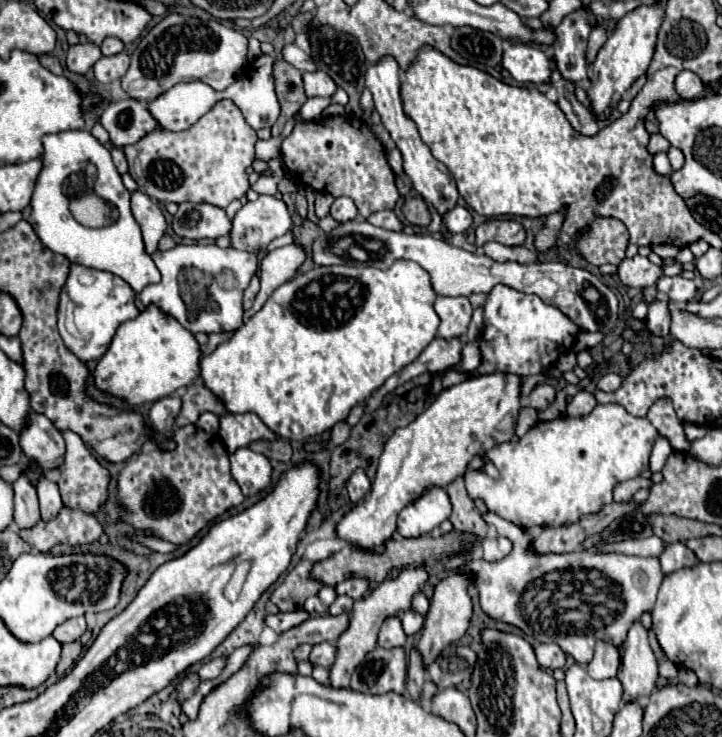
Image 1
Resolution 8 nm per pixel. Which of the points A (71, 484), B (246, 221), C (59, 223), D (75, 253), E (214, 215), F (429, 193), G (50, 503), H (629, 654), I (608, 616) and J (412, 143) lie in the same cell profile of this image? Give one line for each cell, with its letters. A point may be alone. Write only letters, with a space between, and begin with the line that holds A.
A
B
C D
E
F J
G
H
I

